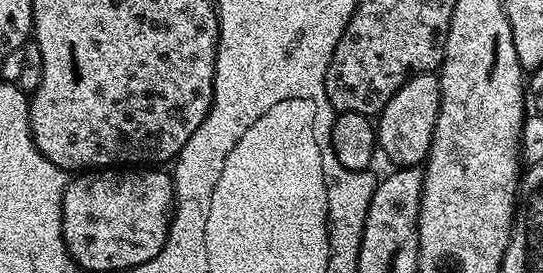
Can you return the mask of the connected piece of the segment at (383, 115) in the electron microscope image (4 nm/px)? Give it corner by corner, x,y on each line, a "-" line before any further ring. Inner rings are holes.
416,73
388,99
376,117
376,145
394,167
418,167
430,155
430,144
440,115
440,83
438,73

